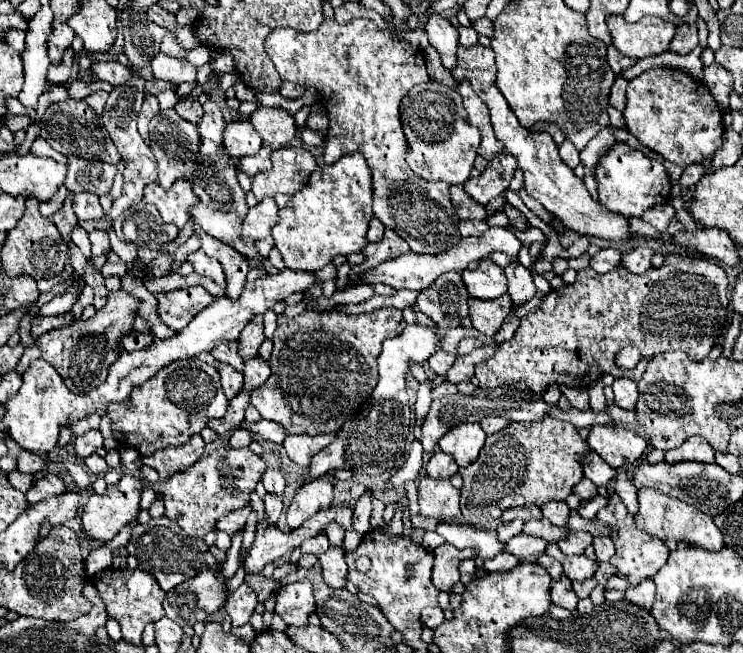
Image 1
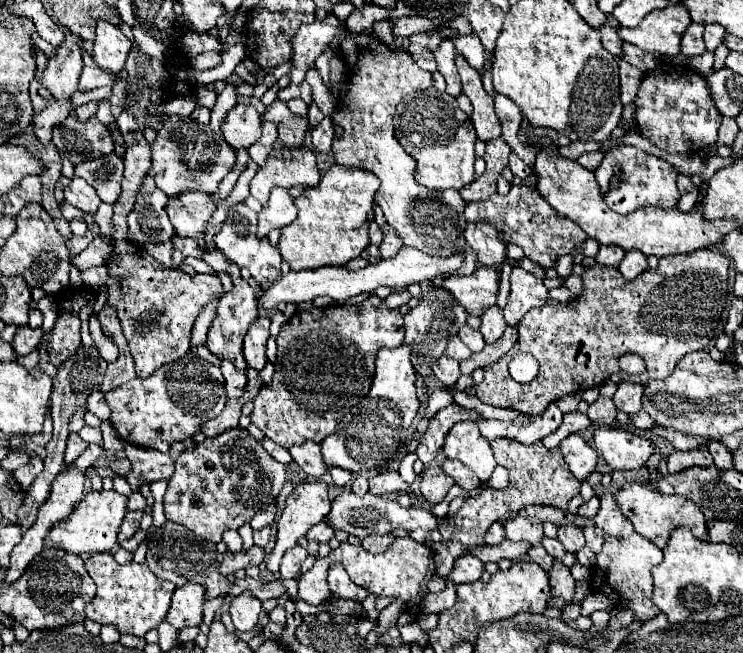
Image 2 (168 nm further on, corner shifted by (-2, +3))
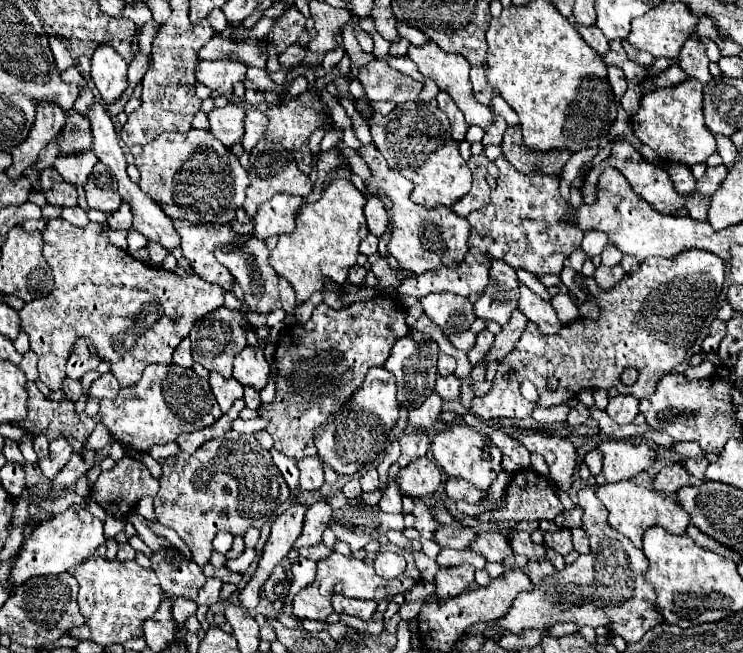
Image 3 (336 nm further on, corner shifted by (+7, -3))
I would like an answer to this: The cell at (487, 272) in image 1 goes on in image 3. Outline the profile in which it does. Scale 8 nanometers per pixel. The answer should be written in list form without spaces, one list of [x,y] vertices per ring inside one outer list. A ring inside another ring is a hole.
[[[434,292],[420,298],[424,312],[438,324],[444,334],[454,334],[468,330],[470,324],[476,320],[474,304],[466,296],[458,296],[452,292]]]

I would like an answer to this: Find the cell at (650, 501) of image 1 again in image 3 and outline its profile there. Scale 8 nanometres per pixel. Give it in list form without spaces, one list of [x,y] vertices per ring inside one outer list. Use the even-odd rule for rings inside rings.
[[[622,480],[622,482],[616,482],[616,484],[604,484],[604,486],[598,486],[596,490],[596,496],[600,498],[600,502],[608,508],[610,516],[608,516],[608,524],[618,530],[620,534],[624,534],[626,538],[632,540],[632,544],[636,548],[642,548],[642,536],[648,528],[652,526],[662,526],[664,530],[668,530],[670,534],[684,534],[688,524],[690,524],[690,518],[688,518],[688,512],[678,506],[678,502],[674,502],[672,498],[664,498],[660,494],[656,494],[652,488],[646,488],[646,486],[640,486],[632,480]]]

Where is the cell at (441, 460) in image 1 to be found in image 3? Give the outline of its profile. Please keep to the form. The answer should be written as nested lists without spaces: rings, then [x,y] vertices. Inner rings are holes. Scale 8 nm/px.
[[[448,478],[444,484],[444,490],[446,490],[448,498],[466,500],[468,504],[478,504],[482,500],[482,496],[486,496],[486,492],[476,490],[470,482],[464,482],[462,478]]]

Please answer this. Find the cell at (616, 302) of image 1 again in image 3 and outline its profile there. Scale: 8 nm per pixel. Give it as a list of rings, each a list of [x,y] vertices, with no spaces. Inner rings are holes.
[[[688,250],[684,254],[678,254],[676,258],[648,258],[640,264],[640,268],[632,274],[626,274],[612,290],[604,290],[596,284],[596,280],[584,278],[584,288],[594,296],[600,318],[578,318],[572,324],[564,324],[558,334],[546,336],[540,334],[540,328],[534,322],[528,322],[526,330],[522,332],[516,348],[498,364],[496,378],[492,382],[492,388],[488,394],[474,398],[472,400],[472,412],[482,418],[482,420],[494,420],[494,418],[512,418],[512,420],[522,420],[532,416],[534,408],[550,408],[568,402],[574,398],[580,390],[584,388],[612,388],[616,386],[620,394],[632,394],[636,398],[646,398],[650,396],[660,378],[670,374],[676,366],[688,362],[694,352],[700,350],[704,338],[708,336],[710,324],[716,320],[718,312],[718,298],[722,294],[724,286],[724,260],[714,256],[712,252],[702,252],[702,250]],[[626,366],[638,368],[640,376],[634,386],[624,386],[620,382],[620,374]],[[516,370],[514,378],[506,378],[504,372]],[[548,378],[558,380],[558,388],[550,390],[548,388]],[[530,380],[538,388],[538,400],[528,402],[520,394],[520,382]]]

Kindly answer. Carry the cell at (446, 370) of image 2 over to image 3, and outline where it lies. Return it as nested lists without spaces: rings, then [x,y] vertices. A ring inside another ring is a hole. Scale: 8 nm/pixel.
[[[438,374],[434,390],[442,400],[454,400],[460,394],[460,382],[458,382],[458,378],[454,374],[450,374],[450,376],[440,376]]]

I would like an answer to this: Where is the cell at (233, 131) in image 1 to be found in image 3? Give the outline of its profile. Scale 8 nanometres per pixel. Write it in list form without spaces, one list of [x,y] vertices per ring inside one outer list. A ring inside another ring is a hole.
[[[230,104],[224,108],[214,108],[212,112],[208,112],[210,132],[226,148],[232,148],[244,136],[244,118],[246,118],[246,110],[242,106]]]

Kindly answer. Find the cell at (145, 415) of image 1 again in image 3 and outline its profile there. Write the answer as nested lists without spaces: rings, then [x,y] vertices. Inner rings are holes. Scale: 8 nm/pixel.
[[[152,364],[144,370],[140,382],[120,388],[114,400],[100,400],[98,416],[124,448],[146,454],[156,444],[162,446],[174,442],[182,432],[212,426],[222,412],[208,380],[200,378],[192,368],[182,368],[176,364]]]

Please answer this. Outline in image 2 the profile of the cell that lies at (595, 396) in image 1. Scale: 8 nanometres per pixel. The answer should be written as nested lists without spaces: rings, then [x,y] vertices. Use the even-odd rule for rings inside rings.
[[[601,394],[599,400],[589,406],[587,416],[589,416],[589,420],[595,422],[595,424],[613,426],[613,424],[617,422],[617,418],[615,418],[615,416],[617,416],[617,408],[615,408],[615,404],[613,404],[611,398],[607,398],[607,396]]]

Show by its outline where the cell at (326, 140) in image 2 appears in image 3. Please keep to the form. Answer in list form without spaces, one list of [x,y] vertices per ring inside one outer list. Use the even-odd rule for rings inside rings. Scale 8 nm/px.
[[[336,130],[336,132],[326,132],[326,136],[324,136],[322,142],[320,142],[320,150],[322,150],[322,152],[332,150],[332,148],[338,144],[340,138],[342,138],[342,132],[340,132],[340,130]]]

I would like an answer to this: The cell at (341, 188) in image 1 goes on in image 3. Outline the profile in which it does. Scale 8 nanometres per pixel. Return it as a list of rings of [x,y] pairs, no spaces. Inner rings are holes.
[[[336,178],[324,188],[320,200],[300,208],[294,232],[278,238],[268,262],[278,276],[284,276],[292,284],[298,302],[304,302],[314,290],[322,290],[326,278],[336,284],[344,284],[348,280],[348,270],[356,264],[358,244],[368,234],[362,214],[364,204],[366,196],[350,180]]]

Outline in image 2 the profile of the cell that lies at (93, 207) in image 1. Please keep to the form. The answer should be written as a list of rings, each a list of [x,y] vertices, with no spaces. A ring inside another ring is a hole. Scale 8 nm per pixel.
[[[75,176],[75,178],[71,180],[71,184],[65,188],[65,200],[67,200],[69,204],[73,204],[75,208],[83,210],[83,212],[97,212],[97,208],[99,208],[99,204],[101,204],[95,188],[89,186],[89,184],[87,184],[83,178],[79,178],[79,176]]]

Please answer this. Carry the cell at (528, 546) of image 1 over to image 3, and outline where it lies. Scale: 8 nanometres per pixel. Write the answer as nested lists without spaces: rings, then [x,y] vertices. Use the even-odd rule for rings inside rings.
[[[442,548],[436,562],[440,566],[458,566],[458,564],[472,564],[474,568],[484,568],[486,558],[476,554],[474,550],[452,550],[452,548]]]

